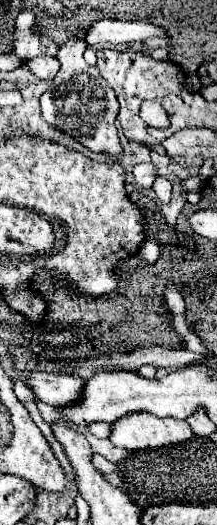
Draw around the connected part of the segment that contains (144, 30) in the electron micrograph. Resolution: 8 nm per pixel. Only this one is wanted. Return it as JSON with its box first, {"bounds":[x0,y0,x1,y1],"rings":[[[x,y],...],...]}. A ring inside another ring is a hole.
{"bounds":[87,19,167,47],"rings":[[[103,19],[89,27],[87,31],[87,45],[91,47],[125,47],[129,41],[141,41],[151,37],[167,37],[163,27],[151,23],[131,23],[131,21],[117,21],[117,19]]]}

